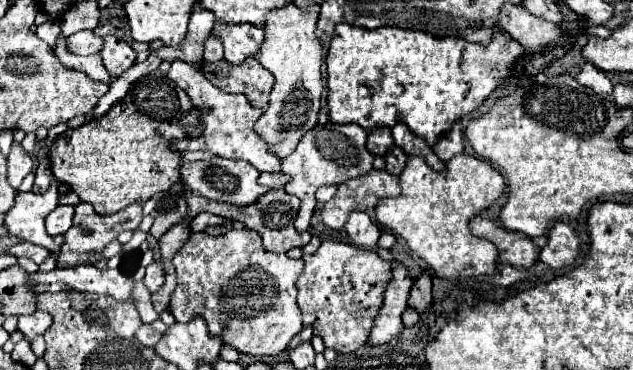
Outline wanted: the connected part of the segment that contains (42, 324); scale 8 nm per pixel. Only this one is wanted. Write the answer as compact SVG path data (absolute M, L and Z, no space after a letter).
M37 310L29 316L21 316L19 318L19 332L25 336L27 342L33 342L35 336L45 334L45 330L51 326L51 316Z

